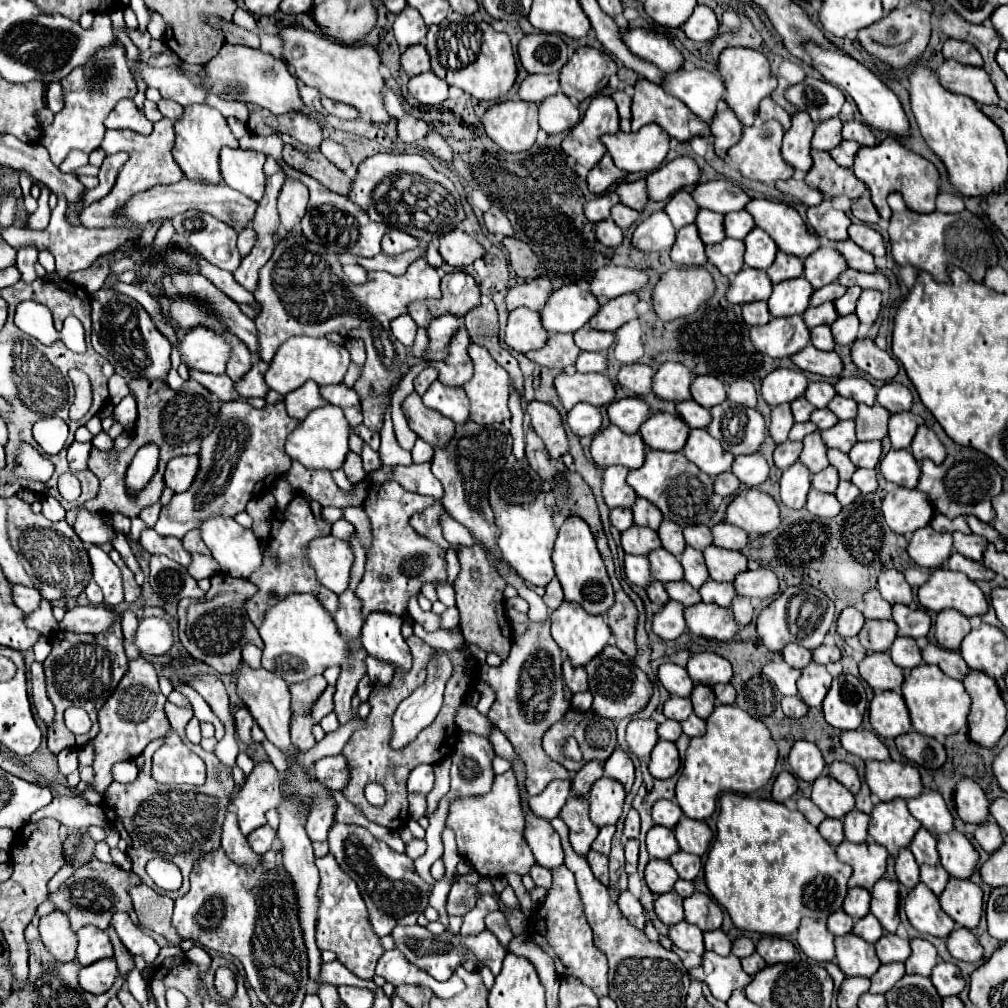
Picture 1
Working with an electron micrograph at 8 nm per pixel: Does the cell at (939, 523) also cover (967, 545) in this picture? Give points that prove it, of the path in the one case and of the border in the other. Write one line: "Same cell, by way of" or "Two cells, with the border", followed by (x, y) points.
Two cells, with the border (952, 533), (956, 531), (962, 532), (966, 535), (972, 533)

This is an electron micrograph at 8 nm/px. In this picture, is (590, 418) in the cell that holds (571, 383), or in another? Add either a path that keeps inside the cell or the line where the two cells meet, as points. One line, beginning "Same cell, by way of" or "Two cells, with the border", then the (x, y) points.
Two cells, with the border (568, 411), (571, 410), (573, 406), (576, 406), (580, 403), (587, 403), (600, 407)

